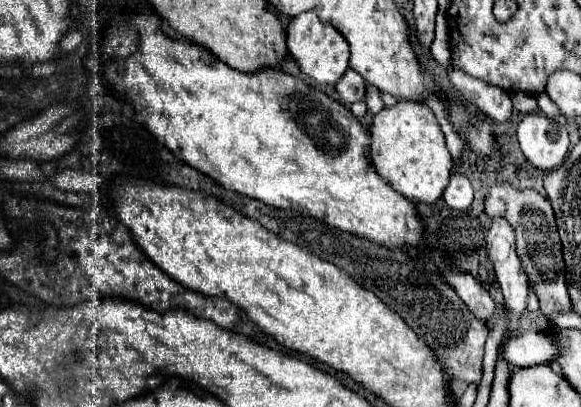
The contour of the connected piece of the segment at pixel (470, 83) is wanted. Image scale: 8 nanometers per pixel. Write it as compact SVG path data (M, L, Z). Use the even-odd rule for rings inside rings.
M448 67L450 81L454 87L462 93L464 99L468 99L478 111L486 113L492 121L506 121L512 115L512 101L510 93L504 89L498 89L496 85L486 85L486 81L478 81L470 75L466 75L460 69Z

